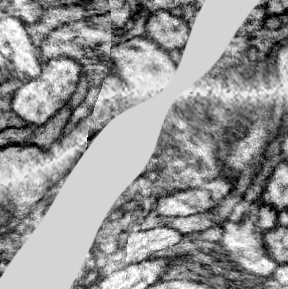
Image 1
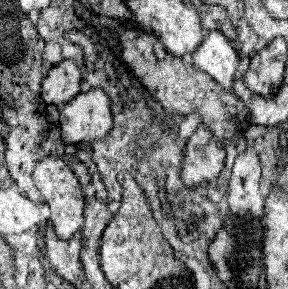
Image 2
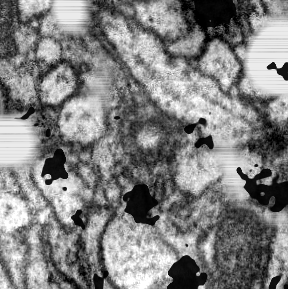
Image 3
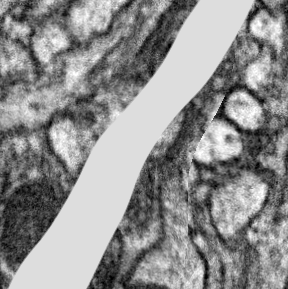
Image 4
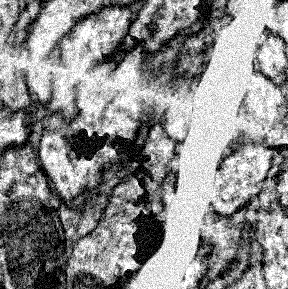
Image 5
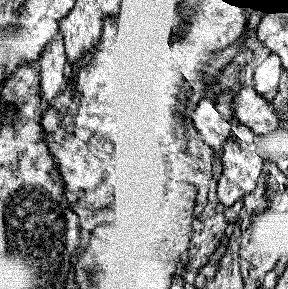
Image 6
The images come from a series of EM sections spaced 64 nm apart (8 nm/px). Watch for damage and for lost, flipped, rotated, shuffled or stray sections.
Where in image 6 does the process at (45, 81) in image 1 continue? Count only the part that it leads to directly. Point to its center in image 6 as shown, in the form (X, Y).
(242, 158)

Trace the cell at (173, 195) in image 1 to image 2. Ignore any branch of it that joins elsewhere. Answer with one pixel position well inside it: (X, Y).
(204, 160)

